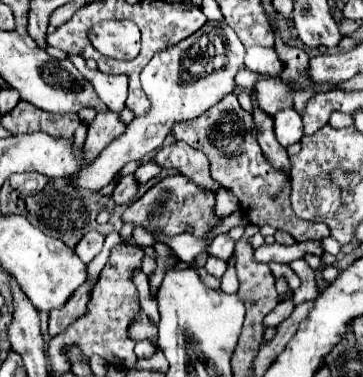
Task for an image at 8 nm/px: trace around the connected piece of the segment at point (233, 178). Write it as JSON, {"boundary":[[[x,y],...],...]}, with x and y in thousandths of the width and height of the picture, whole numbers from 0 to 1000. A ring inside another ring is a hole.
{"boundary":[[[645,247],[623,252],[590,284],[579,284],[562,305],[485,326],[468,347],[485,374],[507,374],[523,390],[556,401],[579,427],[579,464],[617,501],[639,507],[667,549],[678,581],[711,602],[749,597],[755,607],[799,618],[815,639],[854,639],[904,623],[904,602],[871,586],[832,586],[804,565],[799,549],[799,464],[749,443],[749,432],[727,416],[711,374],[700,316],[683,294],[672,294]]]}

